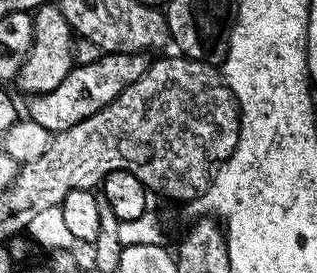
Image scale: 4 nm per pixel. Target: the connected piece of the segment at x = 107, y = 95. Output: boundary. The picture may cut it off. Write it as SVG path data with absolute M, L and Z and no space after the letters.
M104 53L101 54L98 61L94 61L90 65L73 66L66 81L62 81L62 85L58 85L58 89L54 89L50 93L33 95L27 100L27 118L38 121L38 125L42 125L42 129L53 133L70 129L70 125L78 125L78 121L98 113L98 109L110 105L110 101L114 101L114 97L118 97L118 93L122 93L122 89L134 85L134 81L138 81L138 77L142 77L142 73L146 73L149 62L149 56L144 53L135 55Z

